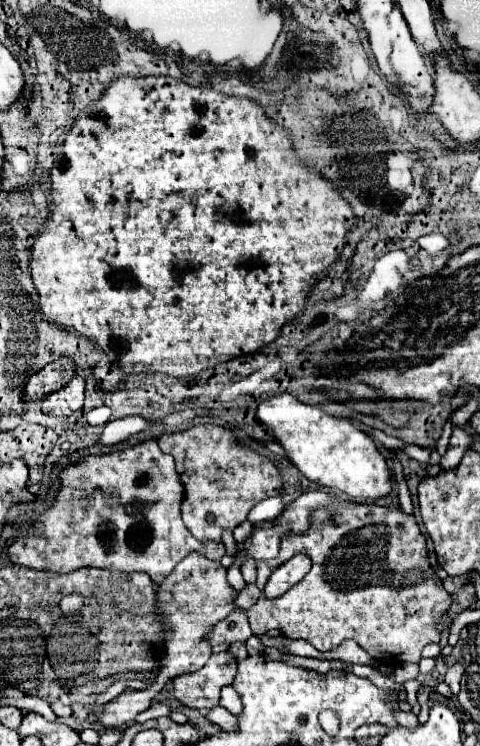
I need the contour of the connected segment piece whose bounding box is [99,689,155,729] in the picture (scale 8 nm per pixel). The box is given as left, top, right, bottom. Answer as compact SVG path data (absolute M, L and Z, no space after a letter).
M143 689L143 691L135 691L131 695L121 695L115 701L111 701L111 705L103 711L99 723L107 729L111 727L121 727L123 723L131 721L137 717L137 713L149 709L151 701L153 701L153 693Z

